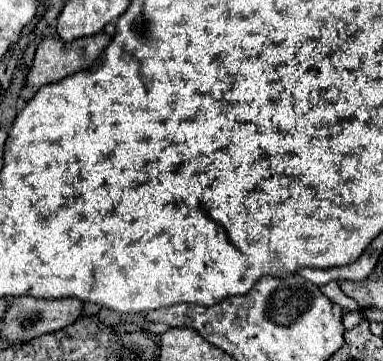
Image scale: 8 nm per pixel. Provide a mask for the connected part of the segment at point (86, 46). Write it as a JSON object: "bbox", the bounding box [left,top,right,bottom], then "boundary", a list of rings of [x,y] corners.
{"bbox":[21,31,111,99],"boundary":[[[101,31],[101,33],[95,33],[95,35],[89,35],[89,37],[81,37],[77,41],[71,41],[71,43],[63,43],[61,39],[45,39],[39,47],[37,47],[37,53],[35,53],[35,61],[33,61],[33,67],[27,75],[27,83],[21,91],[21,97],[23,99],[31,99],[43,85],[49,85],[49,83],[57,83],[61,79],[65,79],[67,75],[73,75],[77,71],[83,71],[83,69],[89,69],[97,57],[105,51],[105,47],[111,43],[111,37]]]}

